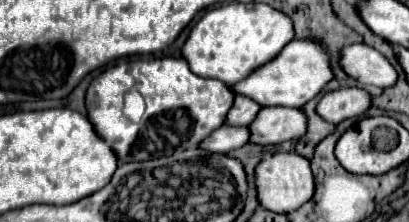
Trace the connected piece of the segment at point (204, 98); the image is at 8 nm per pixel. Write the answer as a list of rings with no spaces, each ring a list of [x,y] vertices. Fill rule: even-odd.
[[[182,58],[158,60],[120,60],[96,76],[86,92],[86,110],[96,134],[114,150],[118,164],[144,162],[146,158],[162,158],[166,154],[196,148],[226,120],[226,112],[234,102],[230,88],[218,80],[200,78],[190,72]],[[138,90],[146,100],[142,120],[130,122],[122,114],[122,94]]]

